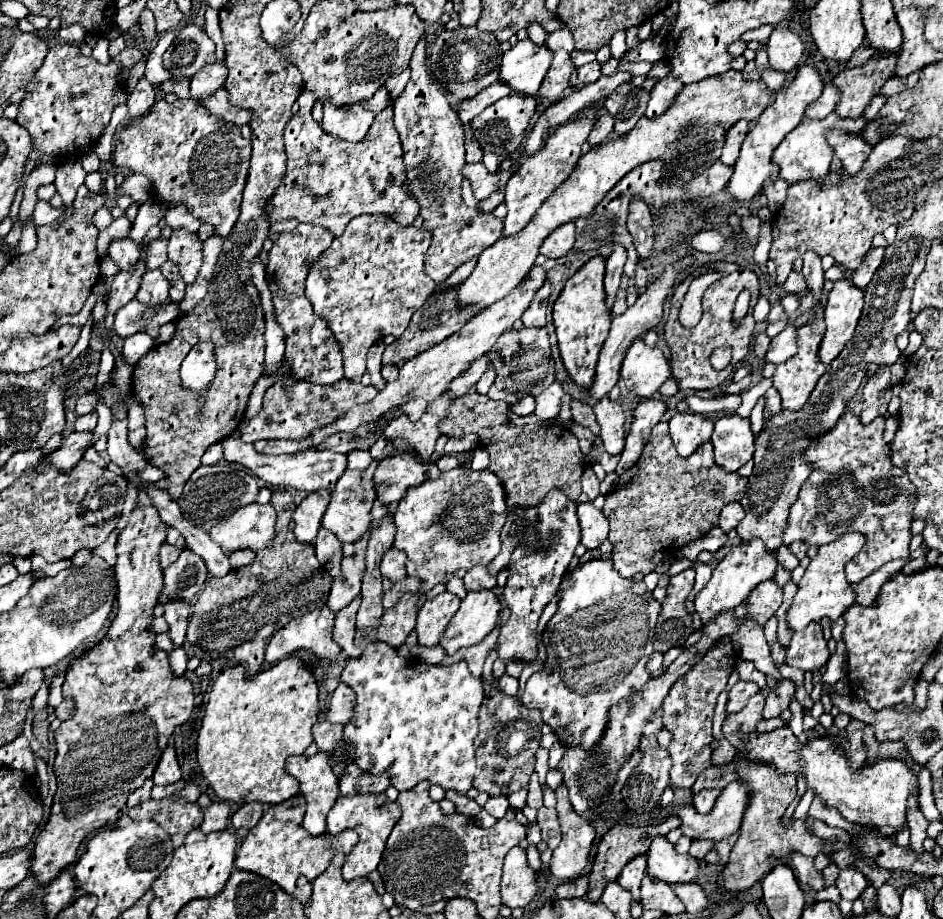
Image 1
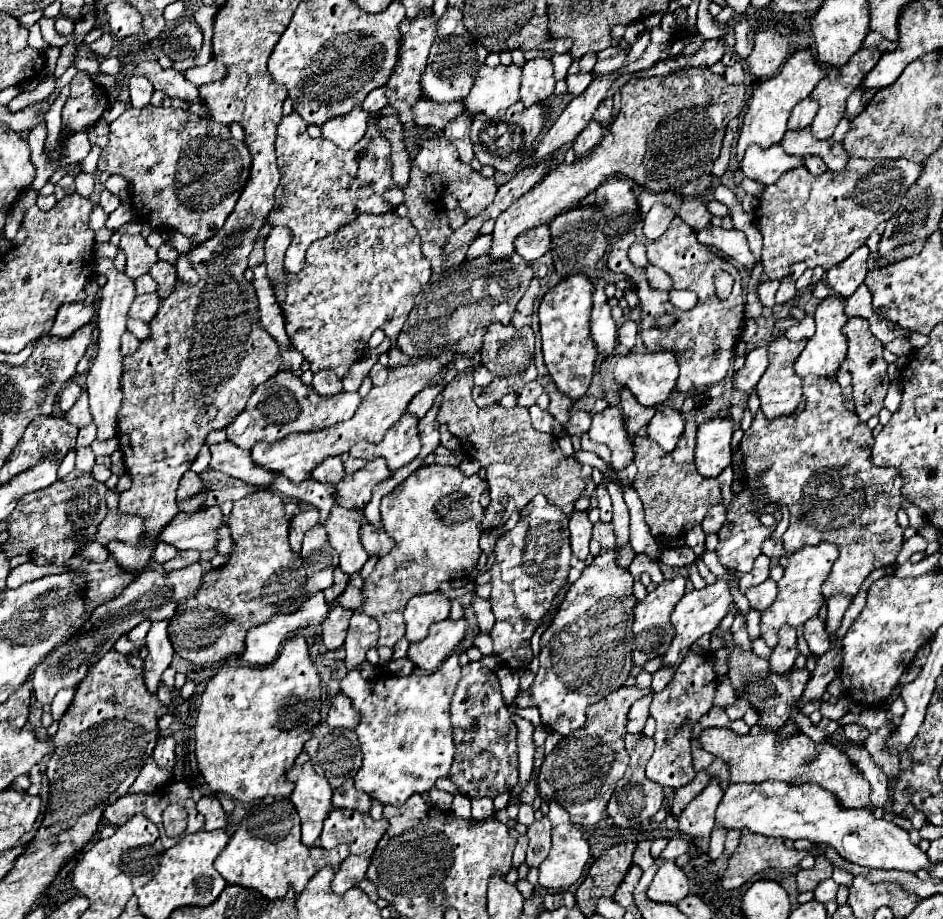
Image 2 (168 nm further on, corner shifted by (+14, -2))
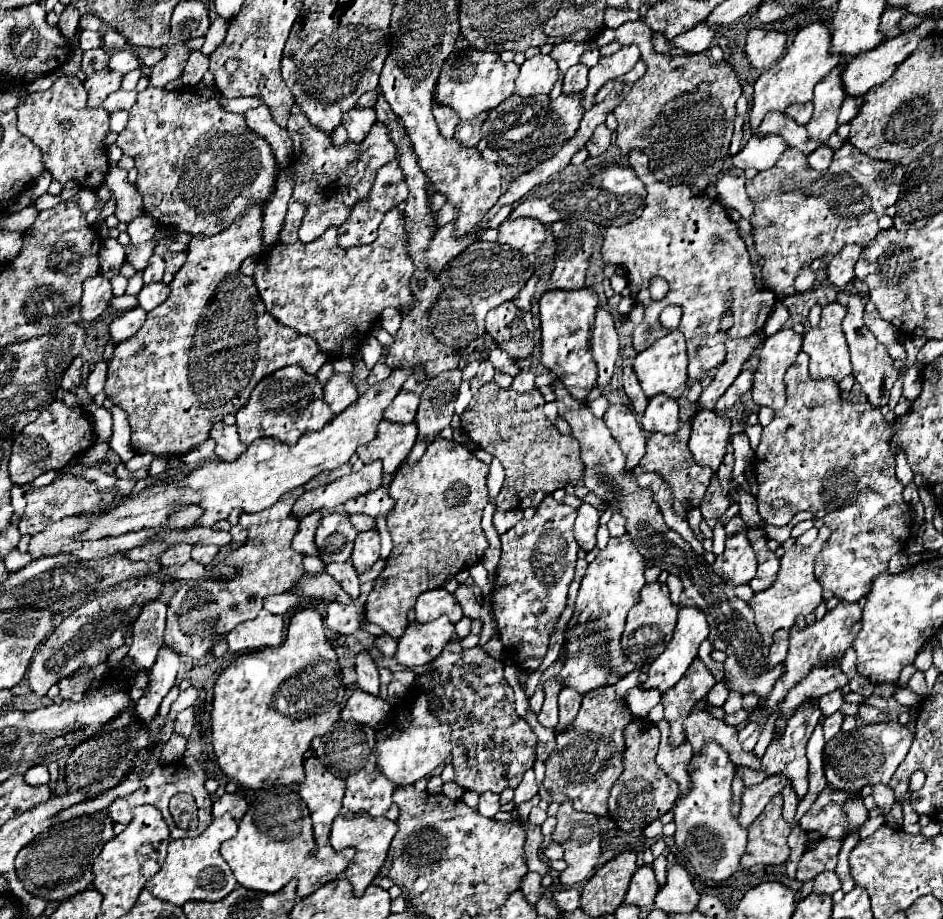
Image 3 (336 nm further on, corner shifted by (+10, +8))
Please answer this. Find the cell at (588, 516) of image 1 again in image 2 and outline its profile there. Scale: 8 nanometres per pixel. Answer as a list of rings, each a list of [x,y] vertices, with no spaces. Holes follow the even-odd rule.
[[[573,512],[569,518],[569,532],[571,532],[571,550],[579,560],[585,560],[589,554],[589,540],[591,540],[593,524],[587,518],[587,512]]]

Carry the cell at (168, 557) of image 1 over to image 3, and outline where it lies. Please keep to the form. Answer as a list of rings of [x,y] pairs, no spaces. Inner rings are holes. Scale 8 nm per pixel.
[[[193,544],[191,558],[195,562],[201,562],[201,564],[211,564],[217,552],[219,552],[219,548],[213,546],[213,544]]]

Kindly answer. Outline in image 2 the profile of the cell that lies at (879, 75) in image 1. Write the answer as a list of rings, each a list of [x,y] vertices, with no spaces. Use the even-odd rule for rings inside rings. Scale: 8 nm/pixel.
[[[863,48],[863,50],[859,50],[859,52],[849,60],[849,64],[845,64],[845,66],[841,66],[841,68],[833,68],[833,70],[813,88],[811,98],[815,98],[815,100],[819,102],[819,110],[817,110],[817,116],[815,116],[813,124],[811,124],[811,132],[813,132],[813,136],[815,136],[817,140],[829,140],[829,138],[833,136],[835,126],[839,124],[839,120],[841,120],[843,114],[845,114],[845,100],[847,100],[849,94],[861,84],[861,80],[865,78],[865,74],[879,62],[879,58],[881,58],[881,50],[877,50],[877,48]]]

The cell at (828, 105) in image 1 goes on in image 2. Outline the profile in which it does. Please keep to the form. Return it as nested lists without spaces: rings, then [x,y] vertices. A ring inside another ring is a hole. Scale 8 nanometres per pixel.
[[[805,98],[801,100],[795,110],[791,112],[791,118],[789,118],[789,130],[803,130],[807,126],[811,126],[813,118],[817,114],[817,102],[813,98]]]

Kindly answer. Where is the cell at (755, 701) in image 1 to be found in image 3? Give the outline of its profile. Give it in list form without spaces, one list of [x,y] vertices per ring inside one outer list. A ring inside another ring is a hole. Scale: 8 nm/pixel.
[[[731,692],[729,698],[727,698],[727,702],[723,704],[723,710],[729,712],[729,714],[733,714],[733,712],[741,710],[741,704],[743,704],[743,696],[739,692]]]

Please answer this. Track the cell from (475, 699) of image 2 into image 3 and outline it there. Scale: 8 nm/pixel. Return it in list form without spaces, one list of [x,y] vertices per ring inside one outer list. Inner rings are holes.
[[[459,640],[449,642],[441,652],[441,658],[435,658],[435,664],[429,670],[441,670],[441,678],[445,678],[445,722],[453,726],[453,768],[455,782],[465,790],[475,790],[477,794],[491,790],[499,794],[503,788],[517,788],[523,774],[535,762],[535,744],[537,736],[529,728],[529,724],[515,712],[513,704],[513,688],[503,676],[503,664],[481,648],[461,650]]]

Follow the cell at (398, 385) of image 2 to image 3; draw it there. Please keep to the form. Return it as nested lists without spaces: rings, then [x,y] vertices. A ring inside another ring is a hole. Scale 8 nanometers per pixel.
[[[397,368],[391,376],[383,382],[377,382],[367,388],[365,394],[357,398],[347,410],[335,416],[329,424],[325,424],[317,432],[303,434],[297,444],[285,444],[277,438],[257,438],[235,462],[221,460],[207,460],[197,470],[193,470],[187,478],[175,480],[171,486],[151,486],[137,498],[121,498],[121,504],[109,508],[93,526],[81,534],[85,540],[97,540],[105,536],[119,536],[131,530],[151,528],[151,526],[165,526],[167,516],[173,506],[181,504],[201,504],[203,516],[199,518],[199,526],[213,526],[217,520],[229,516],[233,508],[243,512],[261,512],[273,506],[281,494],[303,486],[311,478],[315,478],[323,470],[339,468],[341,464],[349,462],[355,454],[359,444],[367,444],[377,436],[377,426],[383,420],[385,408],[393,402],[393,398],[403,388],[405,380],[417,372],[417,368]]]

